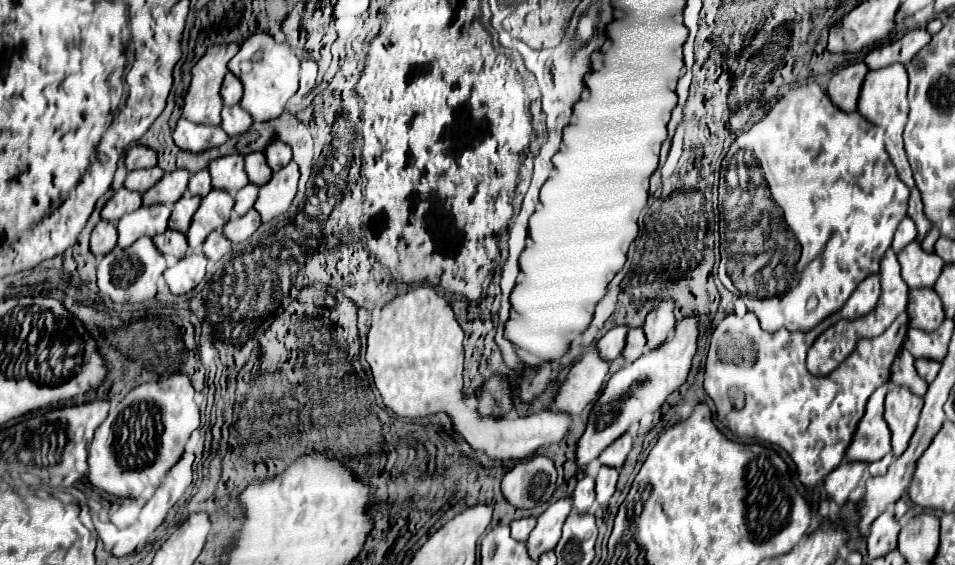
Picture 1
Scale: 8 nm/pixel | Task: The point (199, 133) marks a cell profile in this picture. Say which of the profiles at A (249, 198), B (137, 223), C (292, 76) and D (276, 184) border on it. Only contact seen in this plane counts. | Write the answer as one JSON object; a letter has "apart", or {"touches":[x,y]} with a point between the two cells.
{"A":"apart","B":"apart","C":"apart","D":"apart"}

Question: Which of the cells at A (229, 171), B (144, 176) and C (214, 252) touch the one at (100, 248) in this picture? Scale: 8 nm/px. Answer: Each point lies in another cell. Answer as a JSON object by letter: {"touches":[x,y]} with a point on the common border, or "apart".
{"A":"apart","B":"apart","C":"apart"}

